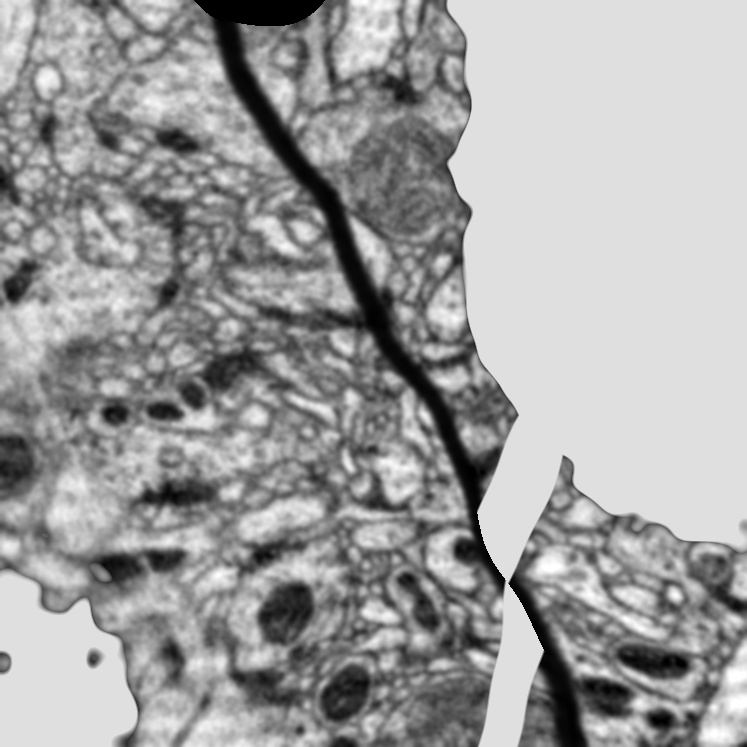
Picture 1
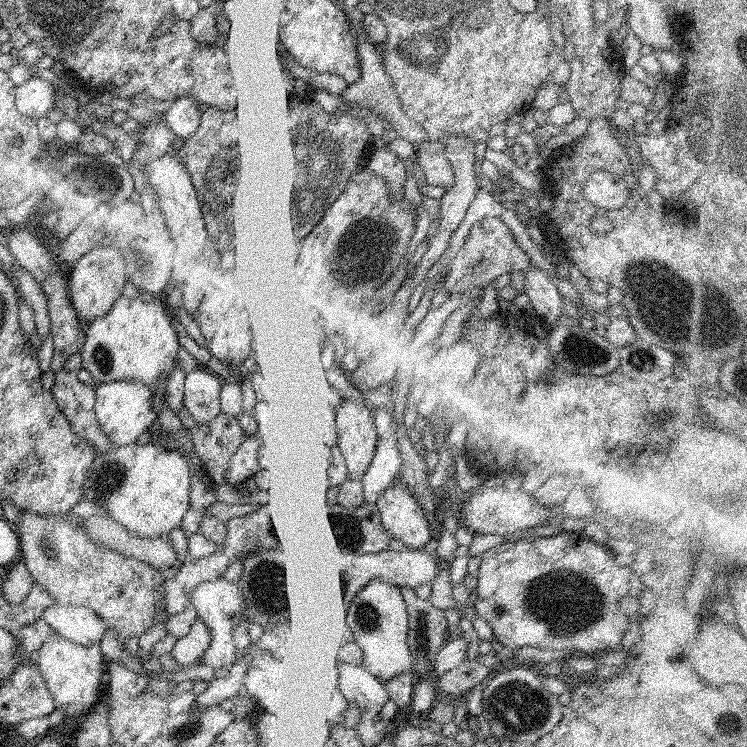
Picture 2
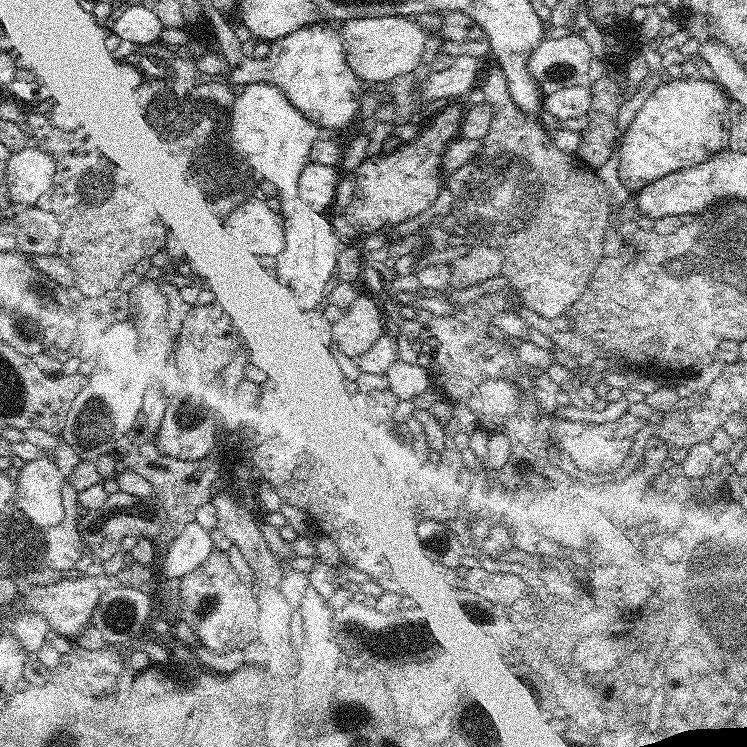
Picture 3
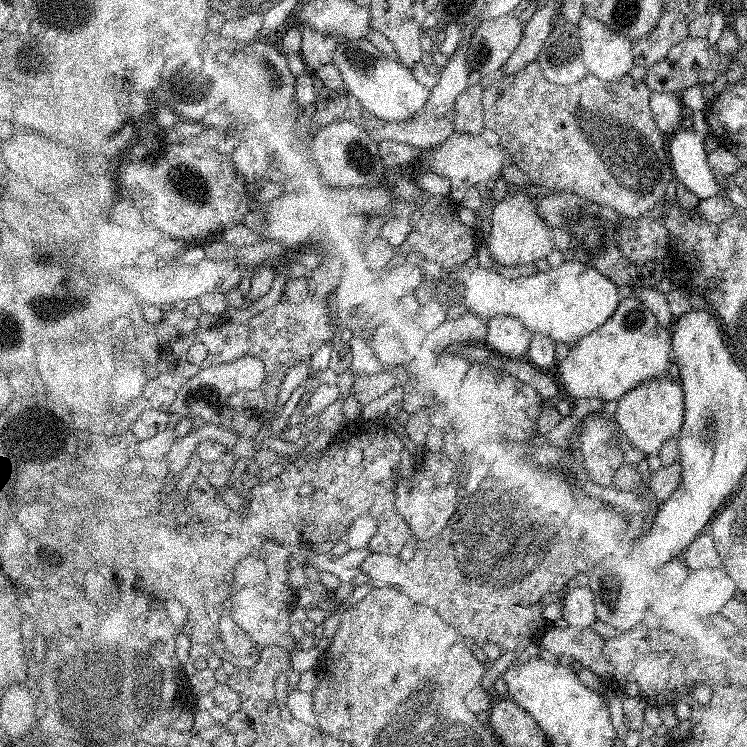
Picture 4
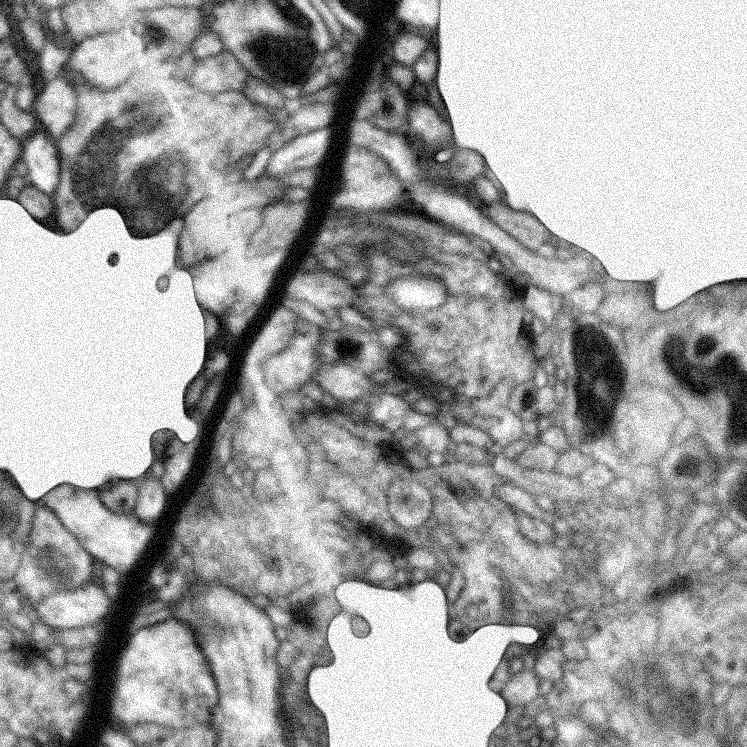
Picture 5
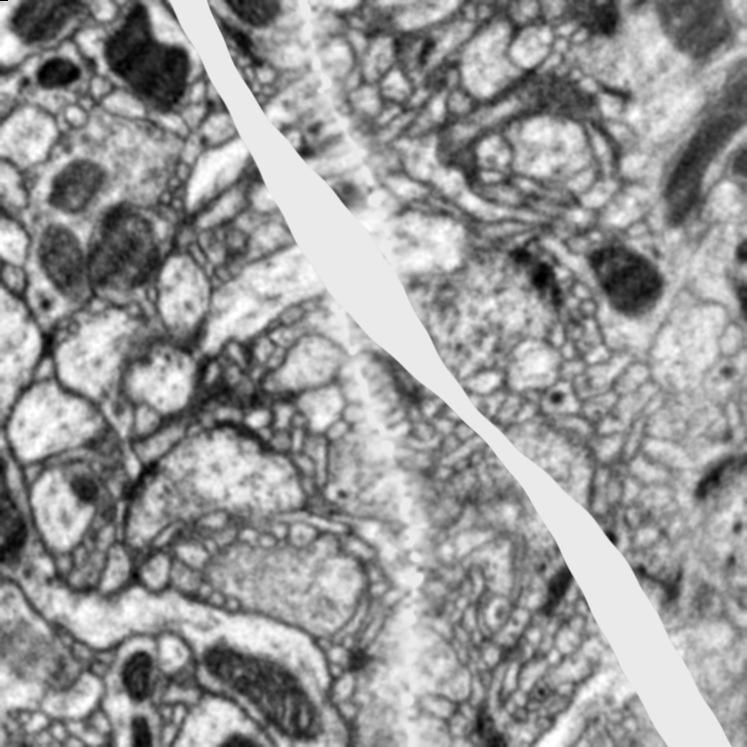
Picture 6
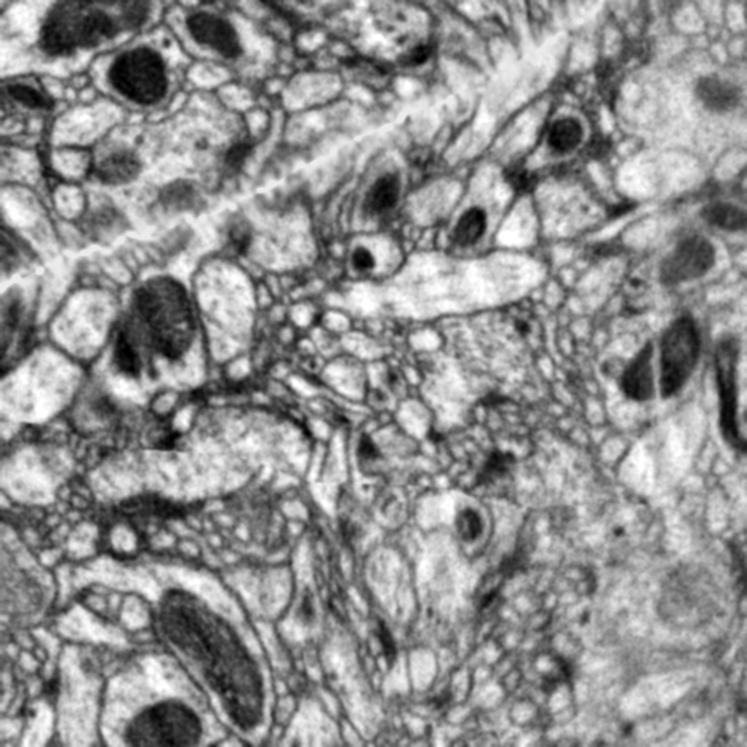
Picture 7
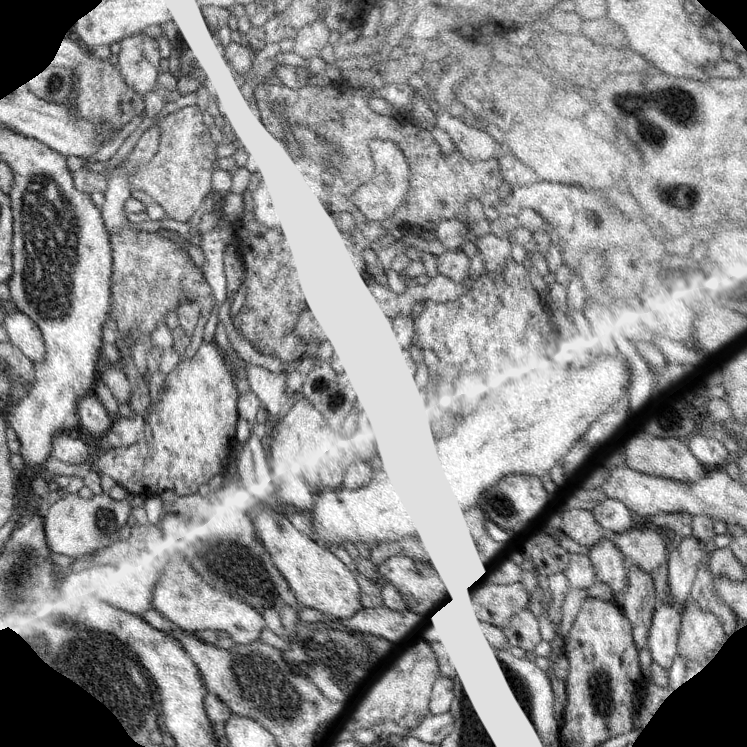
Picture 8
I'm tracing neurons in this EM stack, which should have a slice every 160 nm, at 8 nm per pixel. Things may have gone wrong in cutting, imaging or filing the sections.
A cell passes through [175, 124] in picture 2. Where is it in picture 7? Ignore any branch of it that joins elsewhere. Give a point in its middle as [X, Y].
[134, 615]

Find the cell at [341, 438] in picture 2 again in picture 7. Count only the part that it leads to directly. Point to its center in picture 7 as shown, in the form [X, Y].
[342, 375]

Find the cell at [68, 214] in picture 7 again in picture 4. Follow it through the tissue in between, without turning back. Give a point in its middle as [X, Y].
[692, 164]

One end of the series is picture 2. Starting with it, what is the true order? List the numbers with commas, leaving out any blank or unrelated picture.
2, 1, 4, 3, 5, 6, 8, 7

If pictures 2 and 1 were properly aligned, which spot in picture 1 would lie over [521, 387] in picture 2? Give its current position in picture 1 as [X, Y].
[242, 413]

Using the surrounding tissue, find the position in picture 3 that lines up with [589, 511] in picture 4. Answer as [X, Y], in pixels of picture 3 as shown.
[484, 81]

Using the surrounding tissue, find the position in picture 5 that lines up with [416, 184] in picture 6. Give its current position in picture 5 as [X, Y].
[433, 188]

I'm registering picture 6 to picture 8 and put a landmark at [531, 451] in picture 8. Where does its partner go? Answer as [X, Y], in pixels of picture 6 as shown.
[417, 222]

